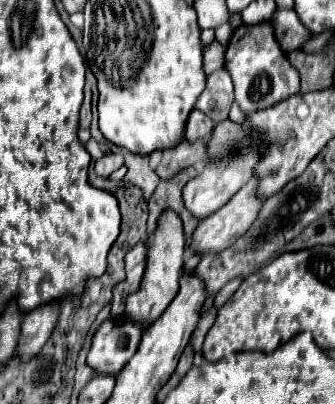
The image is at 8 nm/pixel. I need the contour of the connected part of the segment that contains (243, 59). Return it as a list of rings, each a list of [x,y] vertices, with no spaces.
[[[263,21],[257,25],[241,25],[233,31],[233,37],[227,45],[225,67],[231,73],[235,85],[235,101],[243,113],[271,107],[283,97],[299,93],[299,71],[287,61],[287,55],[281,51],[275,39],[273,21]]]

